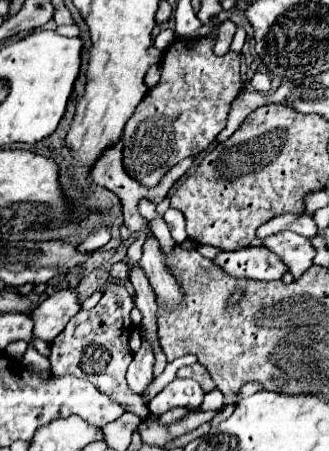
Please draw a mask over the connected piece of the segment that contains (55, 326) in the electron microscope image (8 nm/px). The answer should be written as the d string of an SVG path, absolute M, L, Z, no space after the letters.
M60 289L46 297L32 313L34 337L52 343L56 335L62 333L62 327L82 309L76 289Z

